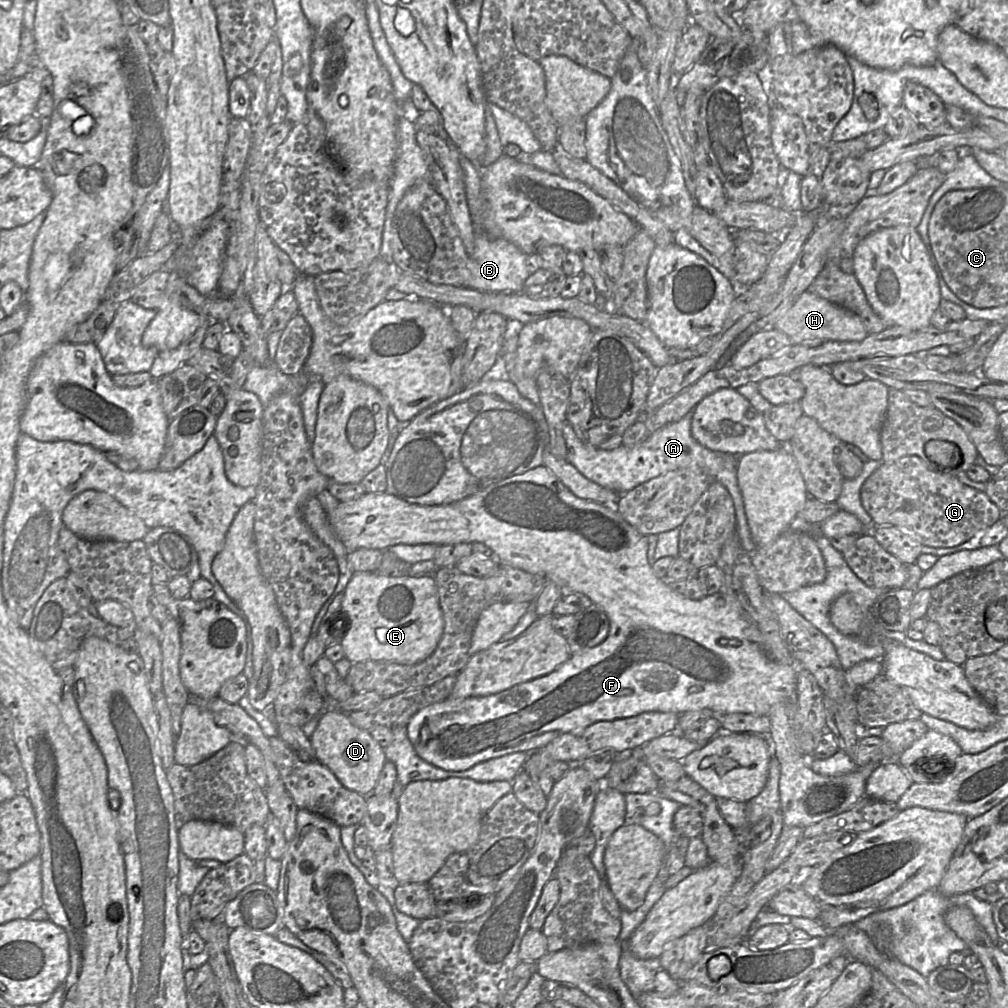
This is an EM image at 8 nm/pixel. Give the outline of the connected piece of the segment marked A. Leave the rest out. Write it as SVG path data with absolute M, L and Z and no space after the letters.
M692 412L677 422L663 426L651 433L644 441L633 445L604 450L583 444L568 425L566 461L572 464L588 480L622 495L652 478L669 471L688 469L706 473L721 482L729 491L735 508L735 533L742 548L748 553L756 549L745 515L744 503L737 482L737 462L735 455L709 450L698 443L691 434Z

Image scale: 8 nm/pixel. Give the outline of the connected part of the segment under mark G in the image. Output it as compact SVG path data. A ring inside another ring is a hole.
M915 455L882 463L864 482L861 502L874 526L897 526L910 533L923 546L951 548L971 539L977 532L992 526L1004 514L985 492L962 484L954 475L932 471Z

